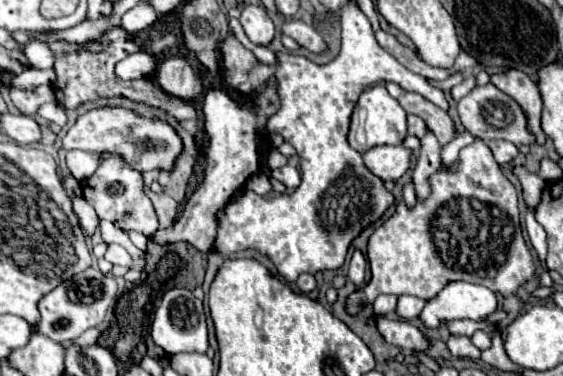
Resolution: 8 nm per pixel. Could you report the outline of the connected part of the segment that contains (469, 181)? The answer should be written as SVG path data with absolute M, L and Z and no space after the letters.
M475 138L473 144L461 150L459 170L455 174L437 172L431 178L431 196L423 204L417 204L413 210L401 202L395 214L373 232L367 246L367 256L371 264L371 282L359 292L349 296L349 312L359 312L361 300L373 302L379 294L411 294L423 300L433 298L447 282L465 280L473 284L483 284L493 292L503 296L511 296L519 290L519 286L535 276L535 264L521 236L519 226L519 208L517 208L517 192L513 184L503 176L499 164L493 158L491 148Z

